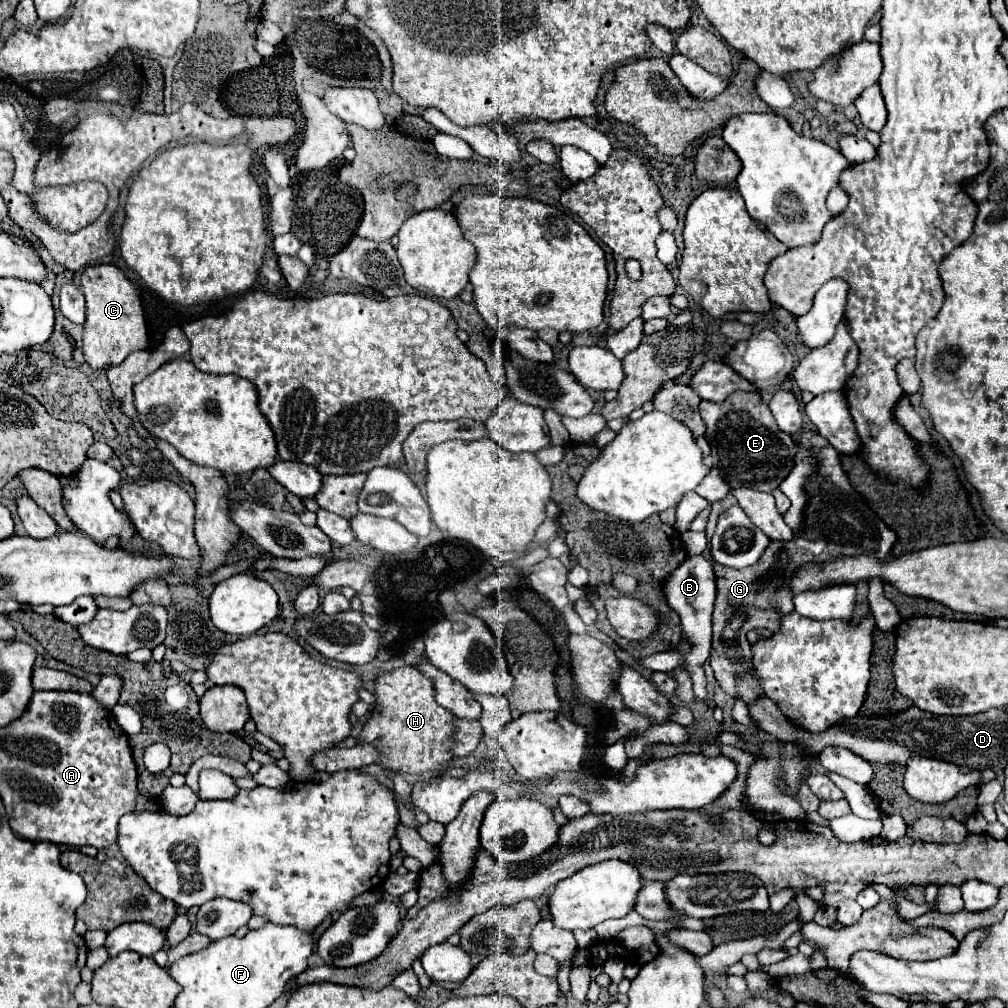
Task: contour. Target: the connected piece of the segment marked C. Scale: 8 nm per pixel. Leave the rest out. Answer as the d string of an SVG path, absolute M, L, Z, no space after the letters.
M92 265L82 273L82 291L86 297L86 323L82 351L90 367L102 369L118 365L132 351L148 347L146 317L136 285L114 265Z

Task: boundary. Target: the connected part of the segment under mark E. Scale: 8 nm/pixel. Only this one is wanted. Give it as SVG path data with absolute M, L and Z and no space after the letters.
M738 391L726 403L700 401L700 417L706 423L706 439L710 443L710 461L720 477L732 487L748 485L764 493L772 493L786 479L794 465L796 445L792 437L778 429L770 407L756 391Z

